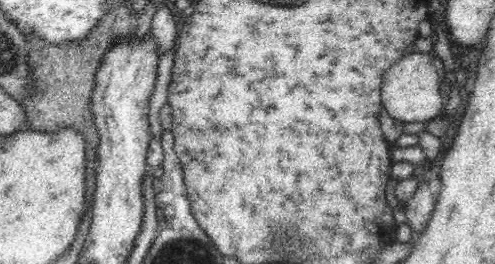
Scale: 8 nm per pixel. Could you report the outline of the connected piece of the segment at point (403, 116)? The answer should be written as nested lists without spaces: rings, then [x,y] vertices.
[[[419,50],[416,54],[404,56],[394,68],[390,68],[382,80],[382,106],[384,110],[393,119],[402,120],[402,122],[422,122],[430,121],[442,115],[442,97],[440,92],[440,77],[436,72],[433,60],[429,53],[421,53]]]

